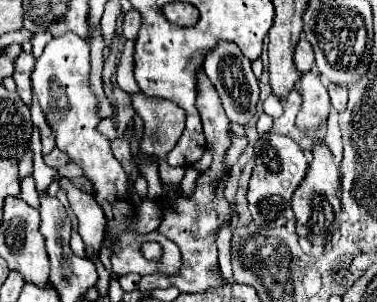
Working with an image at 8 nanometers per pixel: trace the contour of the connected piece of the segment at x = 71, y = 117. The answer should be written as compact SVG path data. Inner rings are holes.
M63 33L59 37L53 37L43 55L37 59L35 71L31 75L33 93L39 99L39 105L45 113L47 125L55 133L57 149L61 149L73 163L77 163L83 169L83 177L87 177L93 185L93 197L101 205L105 219L107 219L107 231L105 237L111 241L111 265L115 275L127 275L127 273L139 273L139 275L151 275L157 271L165 271L167 275L177 273L177 263L181 263L179 247L169 241L159 231L151 233L137 233L131 229L131 223L137 215L135 203L129 195L129 179L123 169L123 165L113 157L111 153L111 141L97 131L97 125L101 121L99 117L99 101L95 93L89 87L89 43L81 39L77 33ZM145 241L157 241L163 247L163 257L159 263L147 261L141 253L141 245Z

